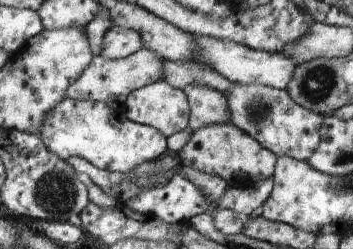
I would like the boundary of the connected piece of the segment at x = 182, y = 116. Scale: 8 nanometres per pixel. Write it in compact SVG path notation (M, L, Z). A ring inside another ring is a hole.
M159 79L157 82L128 94L120 114L130 121L152 126L159 130L165 138L169 138L188 127L188 120L190 119L189 100L183 89L173 88L163 79Z

